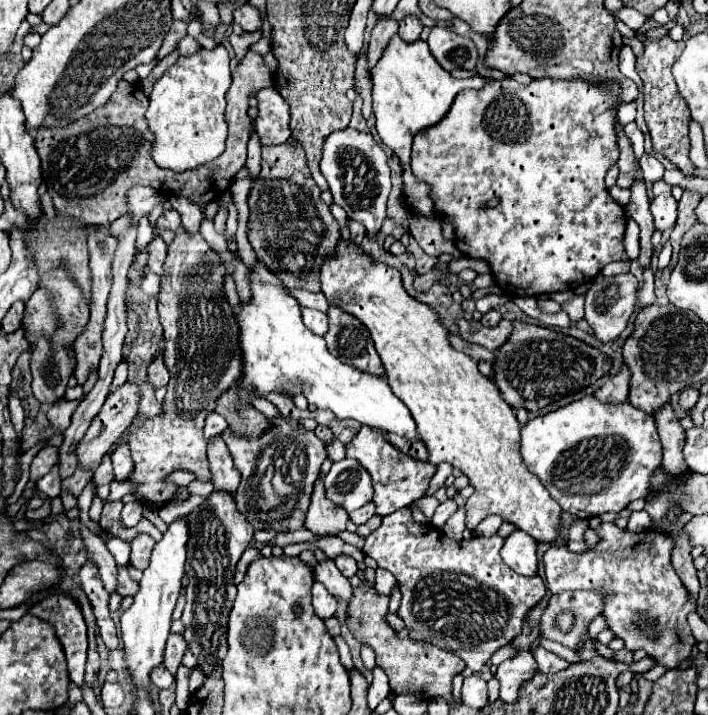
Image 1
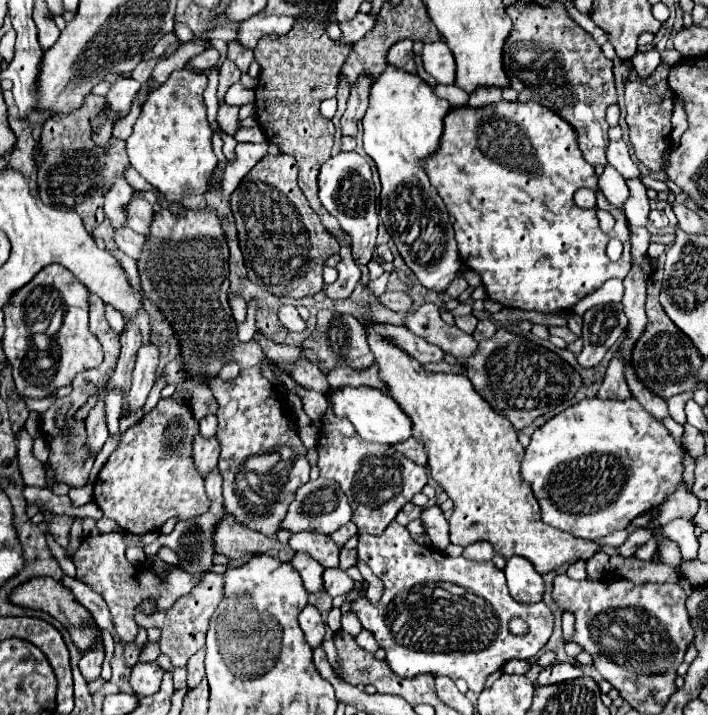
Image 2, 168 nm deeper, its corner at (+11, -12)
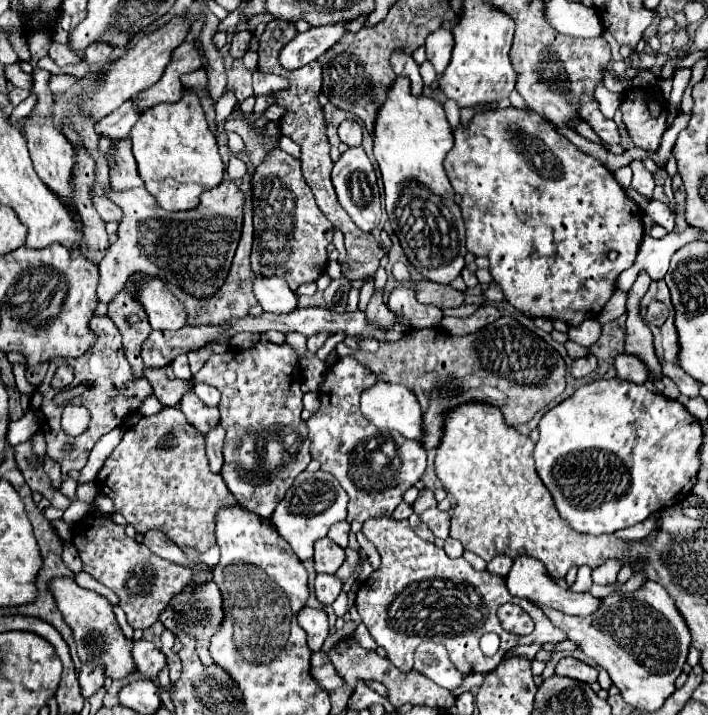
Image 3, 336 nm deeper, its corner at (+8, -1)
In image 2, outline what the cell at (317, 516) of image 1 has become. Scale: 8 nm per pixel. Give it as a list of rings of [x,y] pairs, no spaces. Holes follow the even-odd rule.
[[[300,532],[300,534],[292,536],[290,548],[308,552],[324,568],[336,568],[338,566],[340,548],[330,540],[330,536],[322,536],[316,532]]]

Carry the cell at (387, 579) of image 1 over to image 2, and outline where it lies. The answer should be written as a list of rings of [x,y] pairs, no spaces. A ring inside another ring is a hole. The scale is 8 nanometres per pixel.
[[[352,612],[342,614],[342,630],[348,632],[350,636],[358,636],[360,634],[360,622]]]

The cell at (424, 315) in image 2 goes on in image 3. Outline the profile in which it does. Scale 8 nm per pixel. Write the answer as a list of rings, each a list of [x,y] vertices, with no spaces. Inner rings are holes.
[[[401,285],[393,289],[387,301],[387,307],[395,315],[403,315],[413,329],[425,329],[425,327],[433,329],[433,327],[439,327],[443,319],[441,315],[443,311],[435,305],[419,303],[415,289],[411,289],[409,285]]]

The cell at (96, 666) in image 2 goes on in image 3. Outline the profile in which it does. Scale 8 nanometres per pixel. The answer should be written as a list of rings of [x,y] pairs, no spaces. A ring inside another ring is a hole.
[[[87,661],[81,665],[79,673],[79,685],[81,685],[81,695],[87,699],[91,697],[101,685],[105,683],[105,669],[101,663]]]

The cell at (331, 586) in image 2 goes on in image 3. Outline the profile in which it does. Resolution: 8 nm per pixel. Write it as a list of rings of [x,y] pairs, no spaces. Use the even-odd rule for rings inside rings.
[[[319,573],[315,579],[315,595],[325,605],[333,603],[335,597],[341,593],[341,589],[343,589],[343,579],[339,579],[337,575]]]

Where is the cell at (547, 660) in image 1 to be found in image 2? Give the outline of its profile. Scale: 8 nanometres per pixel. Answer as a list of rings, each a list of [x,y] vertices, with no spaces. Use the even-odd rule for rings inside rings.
[[[552,664],[548,668],[544,668],[538,676],[538,684],[558,684],[558,682],[566,682],[566,680],[576,680],[584,676],[582,668],[576,664]]]

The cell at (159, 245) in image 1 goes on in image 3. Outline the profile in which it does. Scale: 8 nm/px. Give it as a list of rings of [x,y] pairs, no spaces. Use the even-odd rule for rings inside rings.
[[[93,193],[93,201],[95,201],[95,209],[97,209],[97,213],[101,215],[103,221],[117,221],[117,223],[121,223],[123,211],[113,201],[103,199],[103,197],[99,197],[95,193]]]

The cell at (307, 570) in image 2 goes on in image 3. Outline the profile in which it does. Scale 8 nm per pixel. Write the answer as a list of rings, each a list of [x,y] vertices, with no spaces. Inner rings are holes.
[[[321,469],[317,473],[303,471],[295,477],[291,489],[277,505],[275,513],[271,515],[271,523],[275,525],[279,535],[291,545],[295,555],[307,561],[313,559],[313,543],[319,537],[325,537],[333,523],[343,521],[347,517],[347,501],[347,493],[331,473],[325,473]]]

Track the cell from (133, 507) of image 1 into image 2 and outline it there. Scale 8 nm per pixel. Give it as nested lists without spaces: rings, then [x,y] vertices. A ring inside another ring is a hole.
[[[118,532],[98,534],[96,538],[90,536],[84,538],[78,552],[74,554],[74,566],[76,566],[76,578],[88,584],[94,592],[98,592],[106,600],[114,618],[116,632],[122,638],[122,642],[132,642],[138,634],[138,624],[134,622],[134,614],[136,614],[136,604],[140,604],[140,600],[148,600],[148,596],[152,596],[158,606],[156,610],[168,610],[180,596],[192,592],[192,588],[200,582],[200,578],[206,572],[218,572],[218,574],[226,572],[226,566],[214,566],[204,570],[200,576],[188,576],[188,572],[176,566],[166,572],[166,582],[162,582],[156,576],[156,572],[148,570],[146,564],[130,564],[126,560],[126,544]]]

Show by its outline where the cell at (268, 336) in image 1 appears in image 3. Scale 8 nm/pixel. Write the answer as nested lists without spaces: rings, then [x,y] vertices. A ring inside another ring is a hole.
[[[377,381],[361,393],[361,413],[379,429],[399,431],[407,439],[421,439],[421,407],[405,385]]]

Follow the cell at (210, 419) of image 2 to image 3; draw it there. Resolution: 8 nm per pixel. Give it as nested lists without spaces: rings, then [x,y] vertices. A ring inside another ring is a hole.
[[[199,383],[199,385],[193,387],[193,391],[197,393],[197,397],[199,397],[205,405],[209,405],[209,407],[217,407],[217,405],[219,405],[219,397],[221,397],[221,395],[219,395],[219,391],[217,391],[215,387]]]

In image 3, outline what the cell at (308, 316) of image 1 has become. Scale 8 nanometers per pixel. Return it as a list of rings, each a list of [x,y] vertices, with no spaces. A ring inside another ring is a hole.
[[[257,277],[253,291],[263,311],[269,313],[291,313],[297,309],[297,297],[281,277]]]

